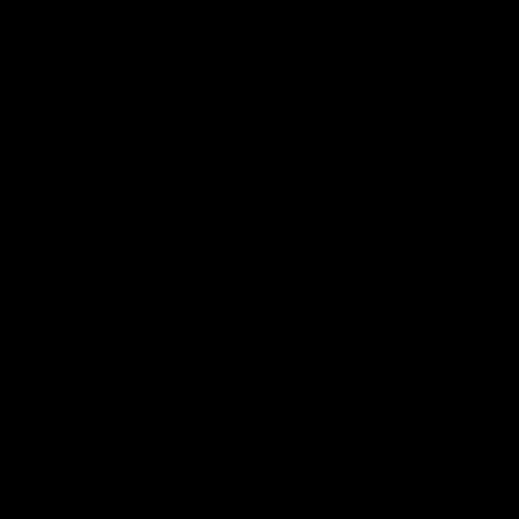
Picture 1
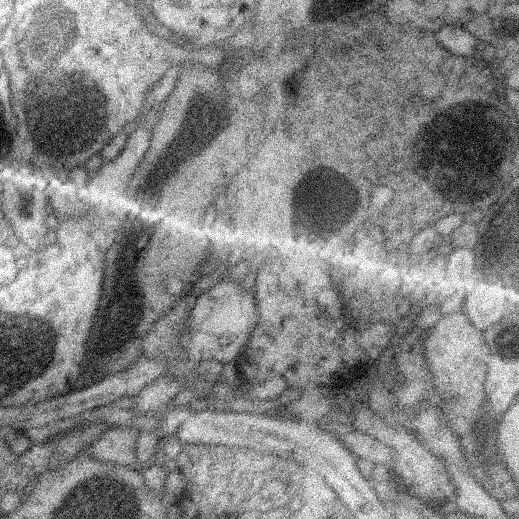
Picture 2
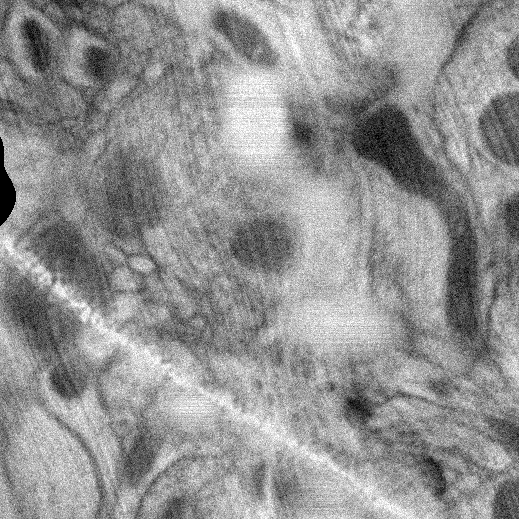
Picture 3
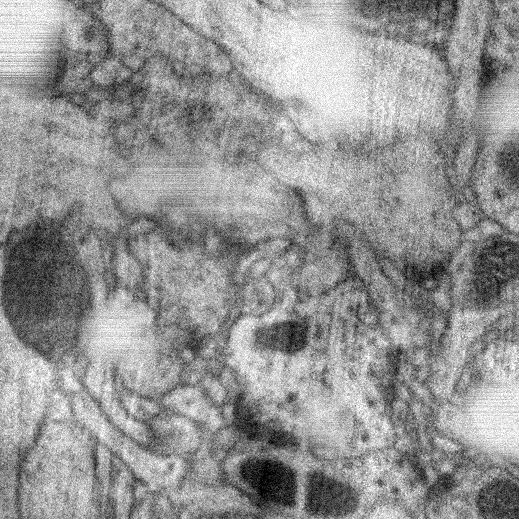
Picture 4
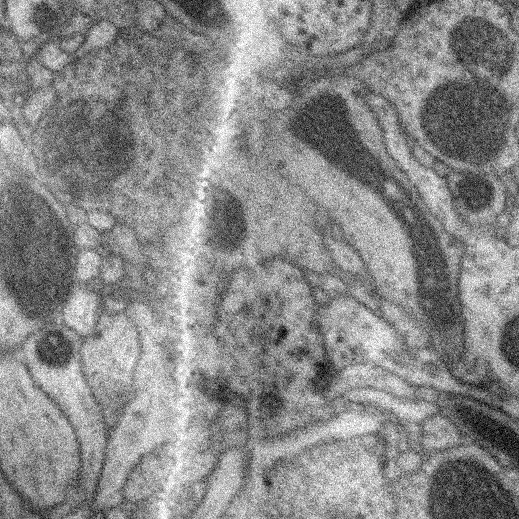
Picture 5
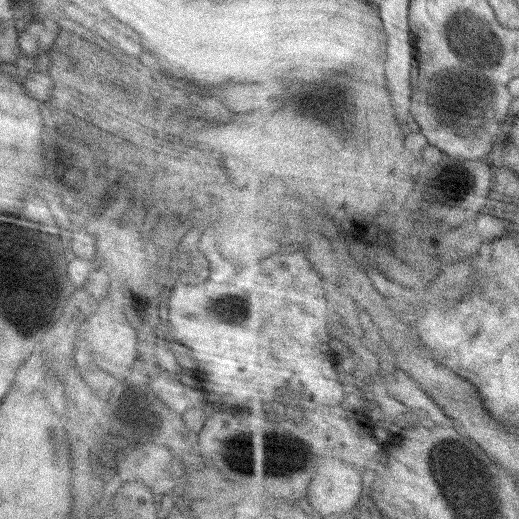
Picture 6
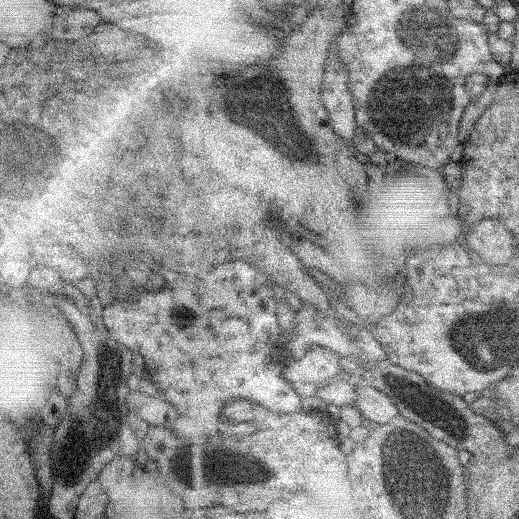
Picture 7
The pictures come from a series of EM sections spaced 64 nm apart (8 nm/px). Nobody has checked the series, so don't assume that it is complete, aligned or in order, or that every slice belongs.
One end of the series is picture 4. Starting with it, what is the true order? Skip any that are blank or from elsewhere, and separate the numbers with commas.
4, 6, 7, 3, 5, 2

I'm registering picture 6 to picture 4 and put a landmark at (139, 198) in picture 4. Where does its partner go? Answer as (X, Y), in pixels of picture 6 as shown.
(88, 182)

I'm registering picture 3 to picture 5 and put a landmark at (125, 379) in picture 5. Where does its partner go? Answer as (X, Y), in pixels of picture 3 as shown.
(147, 403)

